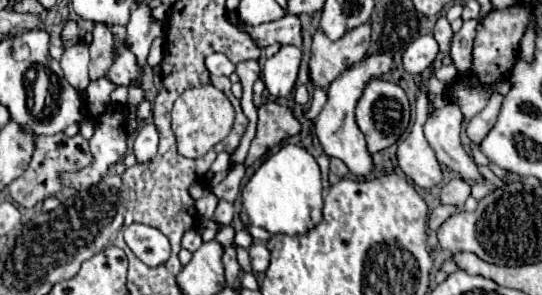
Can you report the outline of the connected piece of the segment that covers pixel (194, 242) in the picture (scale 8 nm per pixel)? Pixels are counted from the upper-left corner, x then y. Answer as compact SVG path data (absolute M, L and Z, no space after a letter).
M190 229L190 231L182 237L182 247L188 249L190 253L194 253L200 245L202 245L202 237L200 237L200 231L198 231L198 229Z

